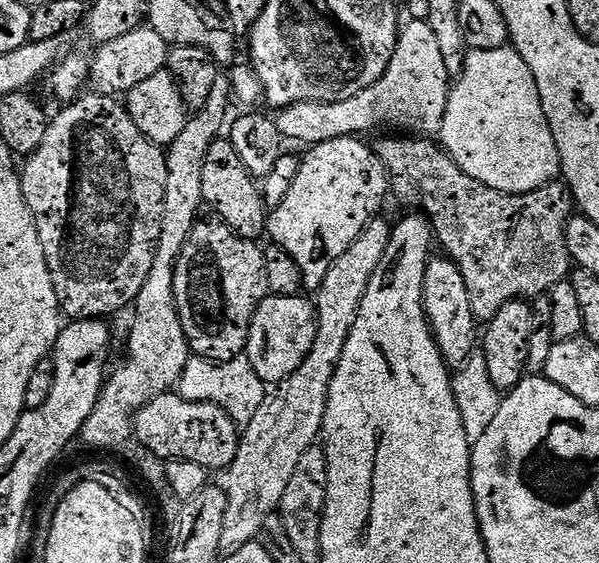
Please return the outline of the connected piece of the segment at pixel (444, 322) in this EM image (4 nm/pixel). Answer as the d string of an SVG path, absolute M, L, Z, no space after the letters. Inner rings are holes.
M446 255L432 256L425 267L423 280L423 316L431 325L441 355L448 366L458 367L471 357L477 349L477 322L469 299L469 287L465 287L465 275L461 275L459 264Z

